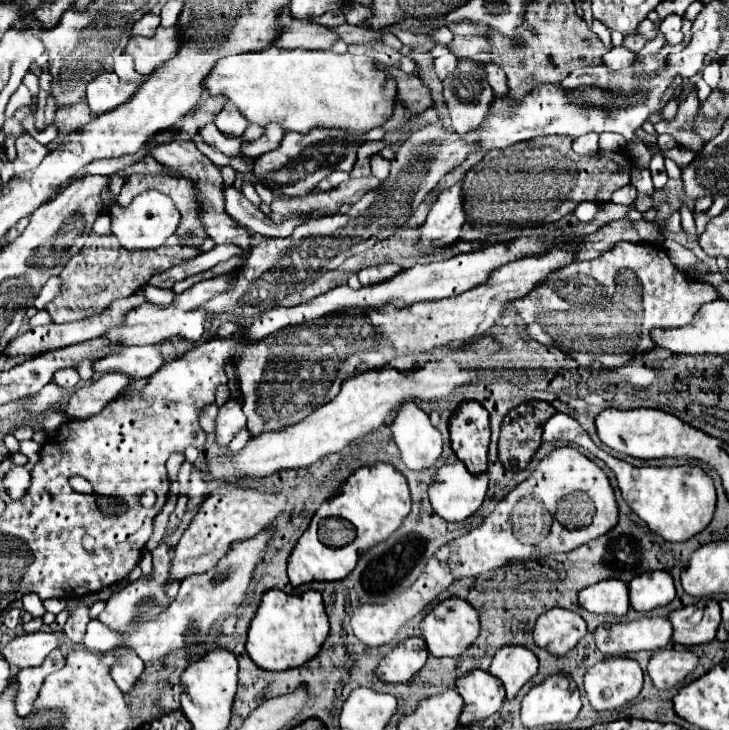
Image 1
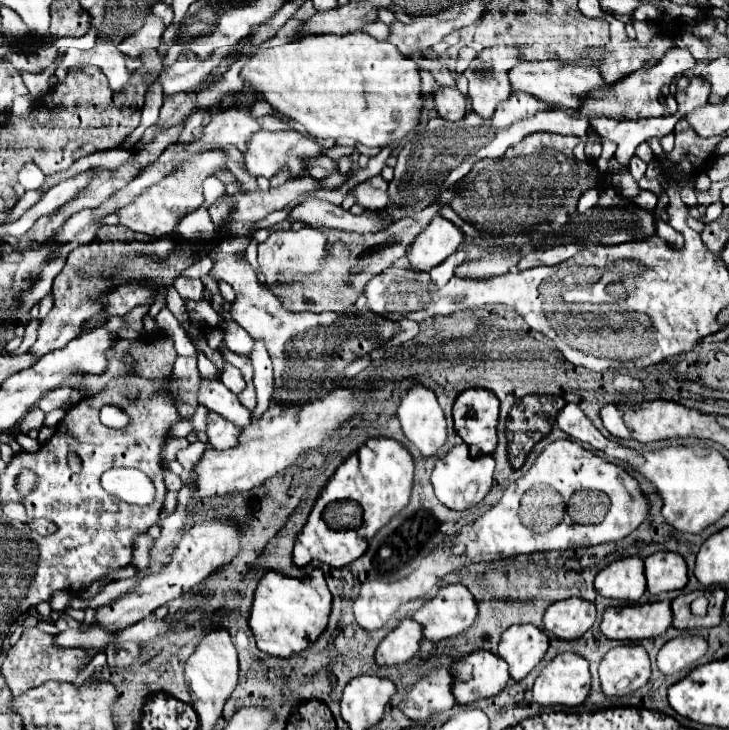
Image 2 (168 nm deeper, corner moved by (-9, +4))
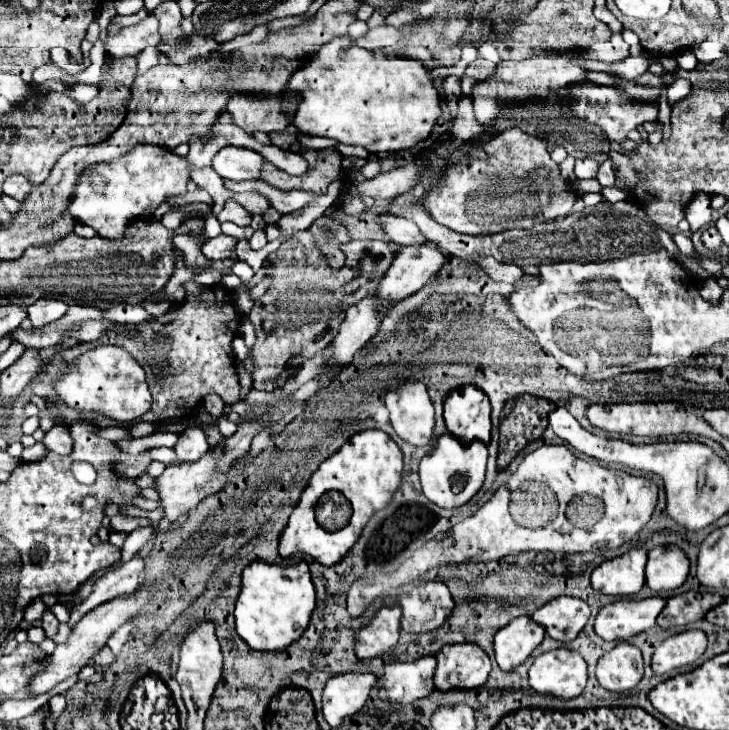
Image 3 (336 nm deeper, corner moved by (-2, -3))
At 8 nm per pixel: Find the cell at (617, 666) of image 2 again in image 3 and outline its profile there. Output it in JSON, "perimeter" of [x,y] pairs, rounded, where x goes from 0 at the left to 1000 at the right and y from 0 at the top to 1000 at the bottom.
{"perimeter":[[[849,879],[841,890],[830,893],[819,910],[819,932],[827,942],[857,948],[877,937],[882,929],[879,890],[863,879]]]}

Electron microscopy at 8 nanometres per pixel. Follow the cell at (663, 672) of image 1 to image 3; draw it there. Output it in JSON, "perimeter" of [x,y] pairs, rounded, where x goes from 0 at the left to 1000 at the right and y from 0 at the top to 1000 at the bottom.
{"perimeter":[[[940,863],[912,874],[898,896],[893,915],[898,923],[915,923],[931,912],[951,910],[970,888],[970,871],[964,863]]]}

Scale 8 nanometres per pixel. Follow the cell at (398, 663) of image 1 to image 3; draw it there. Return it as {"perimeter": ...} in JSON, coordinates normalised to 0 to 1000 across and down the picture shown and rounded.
{"perimeter":[[[547,827],[523,830],[492,868],[487,868],[487,896],[492,904],[509,904],[539,888],[547,879],[547,849]]]}

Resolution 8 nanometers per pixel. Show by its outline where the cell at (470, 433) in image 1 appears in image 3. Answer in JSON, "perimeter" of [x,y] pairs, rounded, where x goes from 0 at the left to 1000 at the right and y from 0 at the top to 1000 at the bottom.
{"perimeter":[[[646,526],[621,532],[613,540],[608,559],[613,589],[635,608],[649,603],[671,605],[674,556],[668,540],[660,532]]]}

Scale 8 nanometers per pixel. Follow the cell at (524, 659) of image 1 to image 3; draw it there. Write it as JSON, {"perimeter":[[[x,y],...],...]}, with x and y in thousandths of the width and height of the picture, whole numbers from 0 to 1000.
{"perimeter":[[[726,844],[704,847],[679,868],[679,899],[687,918],[698,921],[717,910],[726,896],[745,879],[745,858],[728,852]]]}

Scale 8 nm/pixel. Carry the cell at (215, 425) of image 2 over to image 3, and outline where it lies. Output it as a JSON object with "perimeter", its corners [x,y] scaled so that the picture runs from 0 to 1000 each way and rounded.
{"perimeter":[[[257,586],[246,595],[246,603],[237,616],[240,616],[243,627],[235,630],[232,638],[240,638],[240,636],[246,638],[251,633],[273,630],[287,616],[287,608],[284,608],[284,600],[276,586]]]}

